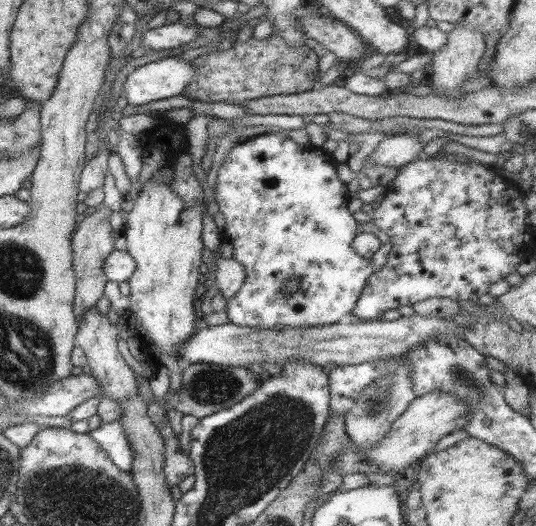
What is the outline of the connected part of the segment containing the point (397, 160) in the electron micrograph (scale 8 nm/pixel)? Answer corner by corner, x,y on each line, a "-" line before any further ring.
400,130
388,134
365,161
378,163
378,166
399,168
417,159
422,154
422,149
420,138
416,134

